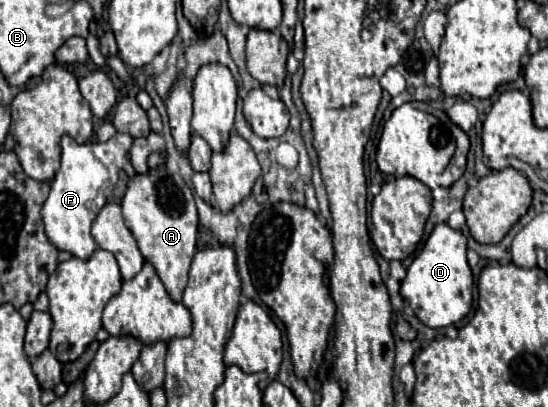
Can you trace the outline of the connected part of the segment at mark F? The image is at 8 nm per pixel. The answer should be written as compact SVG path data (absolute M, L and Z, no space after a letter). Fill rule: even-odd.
M116 133L106 143L92 141L84 145L76 143L68 135L62 137L62 167L52 179L50 195L42 207L46 237L58 251L68 251L72 257L84 261L96 251L96 241L92 241L90 227L112 195L132 141L134 139L128 133Z

